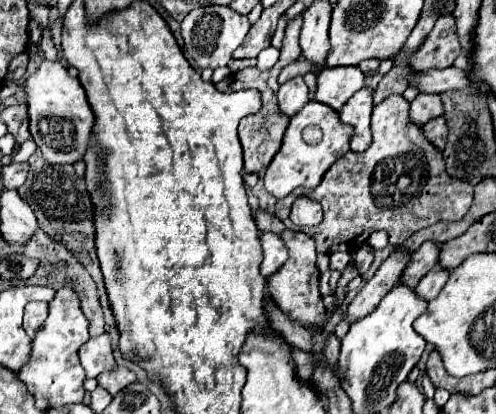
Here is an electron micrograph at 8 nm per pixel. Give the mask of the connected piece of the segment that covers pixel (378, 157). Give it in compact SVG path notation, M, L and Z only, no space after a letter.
M402 95L386 99L386 103L372 111L372 145L364 153L342 155L330 171L326 171L322 183L307 192L312 201L318 201L324 209L324 221L318 227L296 227L290 221L292 200L305 194L305 188L297 187L286 199L276 203L276 215L292 231L304 231L316 241L318 253L360 249L370 233L384 229L394 247L402 245L412 233L430 227L440 221L462 219L470 205L474 187L466 181L450 179L446 175L442 155L422 135L420 127L414 127L408 119L408 101Z

